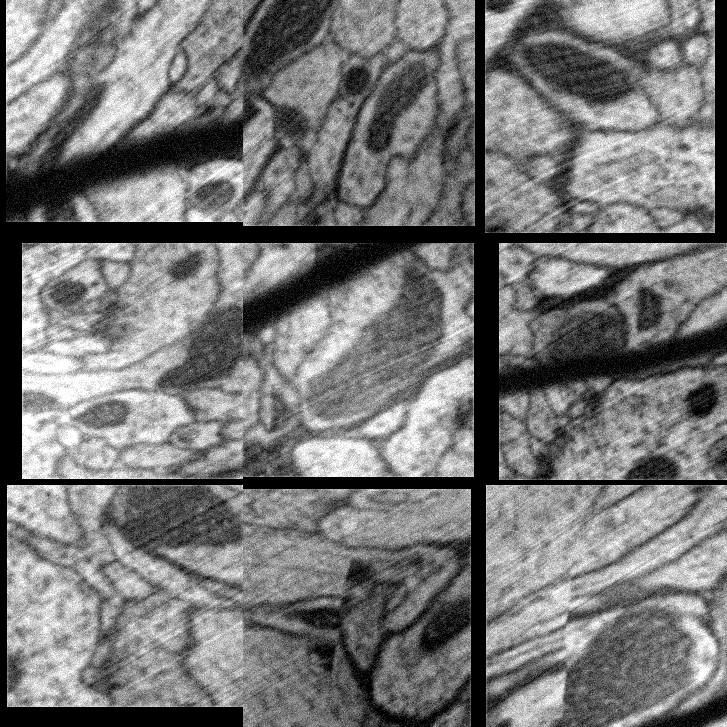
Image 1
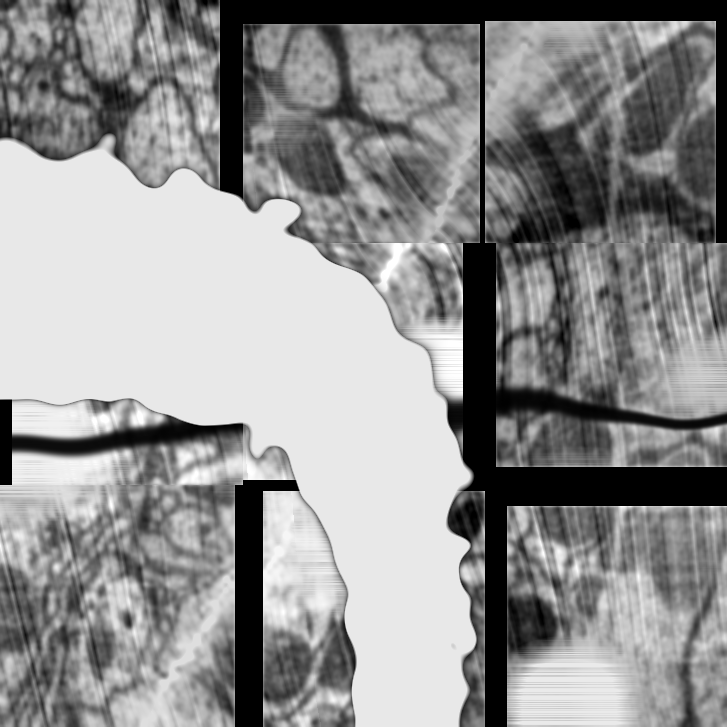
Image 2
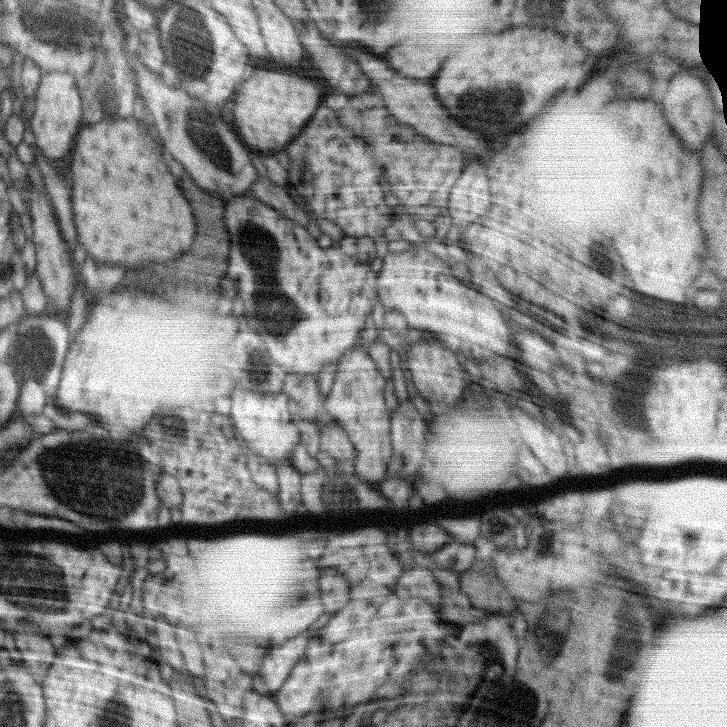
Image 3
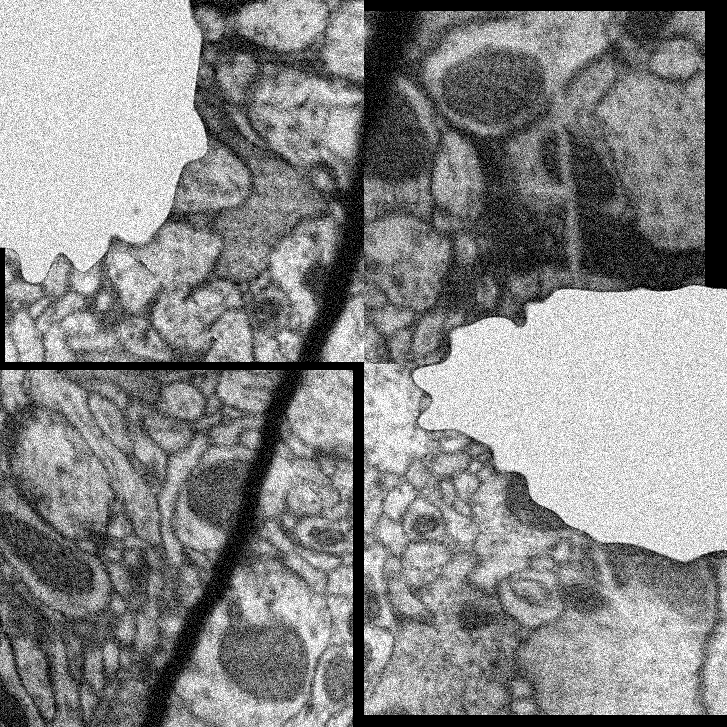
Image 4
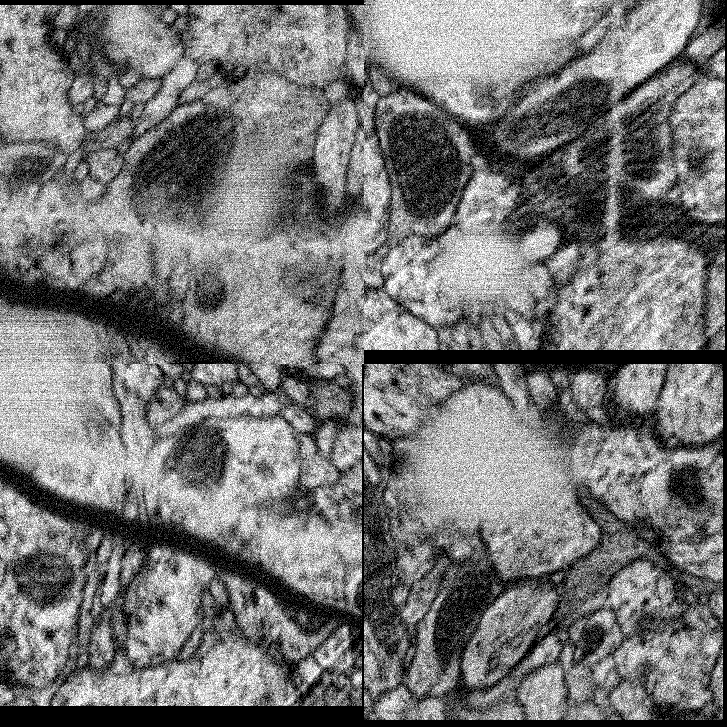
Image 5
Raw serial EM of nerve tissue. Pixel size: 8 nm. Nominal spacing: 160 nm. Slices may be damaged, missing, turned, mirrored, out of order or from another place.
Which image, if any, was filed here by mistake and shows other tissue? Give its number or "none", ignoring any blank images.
1

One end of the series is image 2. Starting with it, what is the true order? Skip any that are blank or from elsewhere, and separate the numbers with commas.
2, 5, 4, 3

